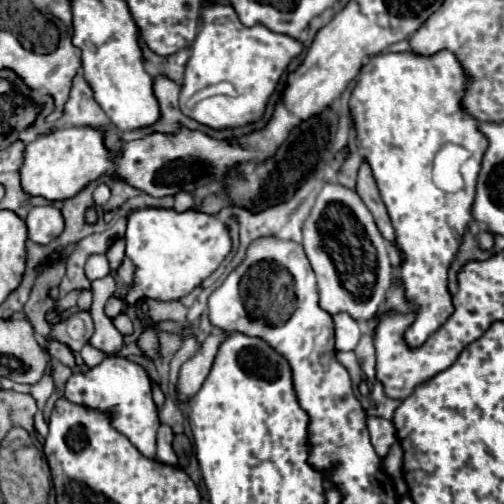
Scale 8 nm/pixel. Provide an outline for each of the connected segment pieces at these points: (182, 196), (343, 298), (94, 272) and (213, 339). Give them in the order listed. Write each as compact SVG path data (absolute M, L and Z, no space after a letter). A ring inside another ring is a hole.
M180 192L180 194L176 194L174 210L180 210L180 212L184 212L184 210L192 208L194 204L196 204L196 200L194 200L194 196L192 196L192 194L188 194L188 192Z
M326 182L322 186L322 190L318 192L316 202L314 202L304 226L302 226L302 238L304 238L302 240L304 252L306 252L306 256L312 264L312 270L318 278L320 306L328 314L346 312L356 322L376 318L382 304L386 302L388 290L394 286L394 266L392 266L392 260L390 260L390 244L380 234L380 230L376 228L376 222L374 222L370 210L364 206L362 198L354 190L350 190L342 184Z
M96 254L96 256L88 258L88 262L86 262L86 276L90 280L96 280L96 278L108 276L108 274L110 274L110 264L108 264L106 256Z
M218 332L218 334L210 334L200 350L194 354L194 358L190 358L182 370L180 370L180 378L178 378L178 396L180 400L188 400L192 398L192 394L196 394L196 390L200 390L200 386L204 384L214 358L218 354L220 344L226 340L226 332Z

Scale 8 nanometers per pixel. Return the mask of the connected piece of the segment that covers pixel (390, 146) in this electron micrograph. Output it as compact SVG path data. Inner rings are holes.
M442 50L434 56L416 56L412 52L398 52L398 54L378 54L372 56L368 64L362 66L358 84L350 98L350 110L352 118L356 122L358 138L362 140L362 146L368 150L366 160L372 168L372 174L376 178L378 190L382 194L382 200L388 208L392 226L396 230L396 248L402 256L406 256L398 264L398 274L402 280L404 296L410 304L414 304L414 322L406 328L404 340L410 348L420 348L430 334L434 334L454 312L452 294L448 290L448 268L452 266L458 248L464 240L464 232L468 230L468 224L472 218L472 204L474 204L474 190L476 190L476 178L478 172L468 172L466 186L460 192L448 194L436 188L432 182L432 160L436 152L444 144L458 144L472 152L470 162L478 162L484 156L484 150L488 146L488 140L484 134L478 132L476 120L470 118L460 102L464 96L468 80L456 60L456 56L448 50Z

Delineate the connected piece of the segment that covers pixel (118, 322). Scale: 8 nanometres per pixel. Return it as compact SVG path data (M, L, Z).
M121 313L116 318L112 319L112 322L123 335L133 333L133 323L125 313Z

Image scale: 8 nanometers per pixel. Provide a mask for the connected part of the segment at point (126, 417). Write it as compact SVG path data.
M106 356L98 366L88 372L74 372L66 382L64 398L72 404L80 404L98 412L104 412L112 426L124 434L146 458L154 458L156 430L160 426L158 406L152 400L150 378L140 364L120 356Z

